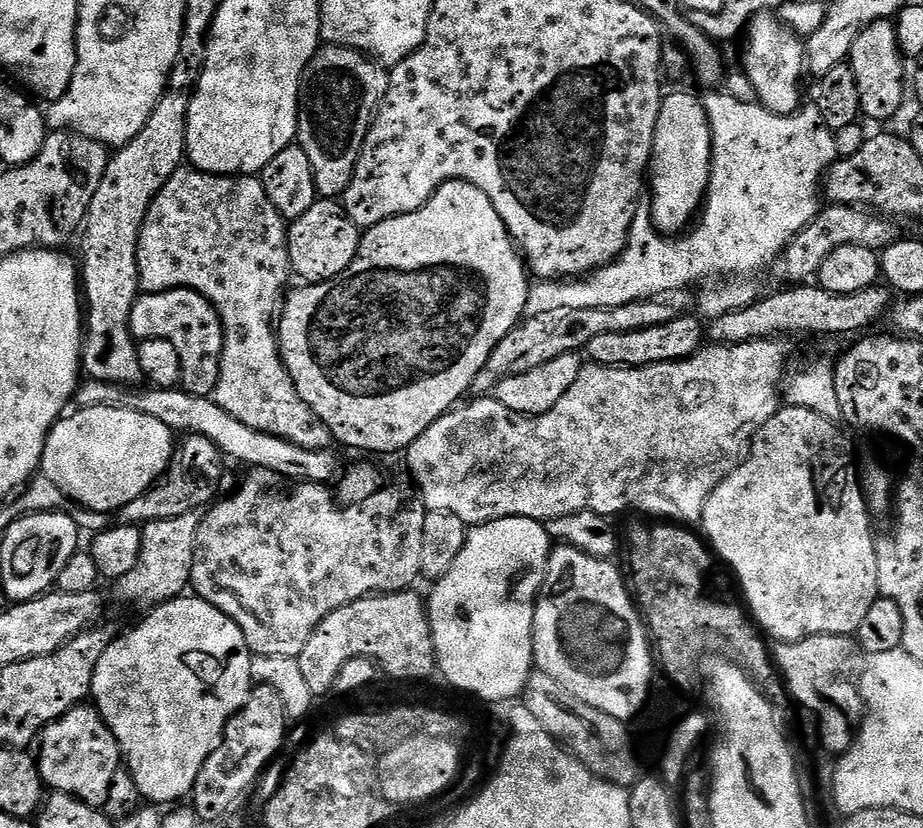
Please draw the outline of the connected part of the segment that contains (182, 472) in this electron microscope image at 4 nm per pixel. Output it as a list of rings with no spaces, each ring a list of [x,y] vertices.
[[[189,435],[185,440],[188,441],[181,448],[179,445],[163,479],[143,496],[134,498],[134,502],[130,502],[125,508],[120,509],[119,523],[143,526],[166,518],[182,518],[182,514],[200,512],[204,508],[203,504],[208,506],[213,503],[212,487],[220,480],[222,453],[205,436]]]

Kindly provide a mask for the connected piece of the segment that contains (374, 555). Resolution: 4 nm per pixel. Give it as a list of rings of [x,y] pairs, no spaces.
[[[254,468],[247,474],[249,476],[245,478],[244,485],[233,496],[228,496],[225,500],[217,499],[208,510],[210,512],[208,514],[206,512],[201,519],[200,530],[196,535],[196,554],[192,563],[190,588],[201,600],[210,602],[210,606],[222,610],[222,614],[226,614],[226,618],[230,618],[240,627],[253,656],[299,657],[302,646],[306,646],[306,642],[310,642],[310,634],[314,634],[314,630],[322,622],[322,618],[334,614],[334,610],[338,610],[350,602],[358,602],[367,596],[411,589],[415,585],[412,583],[421,579],[422,526],[426,526],[426,509],[421,493],[415,487],[391,488],[391,486],[385,486],[378,494],[366,498],[366,502],[341,506],[328,484],[297,482],[265,468]]]

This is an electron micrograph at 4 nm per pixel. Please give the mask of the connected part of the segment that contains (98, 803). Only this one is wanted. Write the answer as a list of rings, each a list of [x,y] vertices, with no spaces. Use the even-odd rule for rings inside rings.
[[[77,706],[44,727],[38,737],[41,778],[52,792],[76,796],[89,808],[103,809],[110,798],[114,774],[121,771],[122,753],[110,726],[92,706]]]

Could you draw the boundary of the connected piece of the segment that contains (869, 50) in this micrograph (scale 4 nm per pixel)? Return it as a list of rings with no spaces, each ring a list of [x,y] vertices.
[[[891,19],[875,20],[863,28],[854,38],[846,63],[854,72],[861,113],[872,120],[894,119],[904,104],[904,88],[906,92],[906,60],[900,54],[895,23]]]

